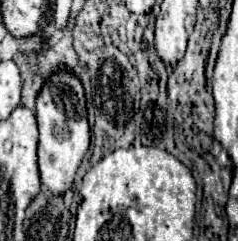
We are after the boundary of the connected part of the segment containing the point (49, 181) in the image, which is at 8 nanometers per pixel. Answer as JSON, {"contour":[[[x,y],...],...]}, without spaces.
{"contour":[[[57,73],[41,89],[37,97],[39,125],[39,175],[51,197],[65,195],[75,179],[75,171],[89,149],[89,123],[85,109],[83,85],[75,75]]]}

